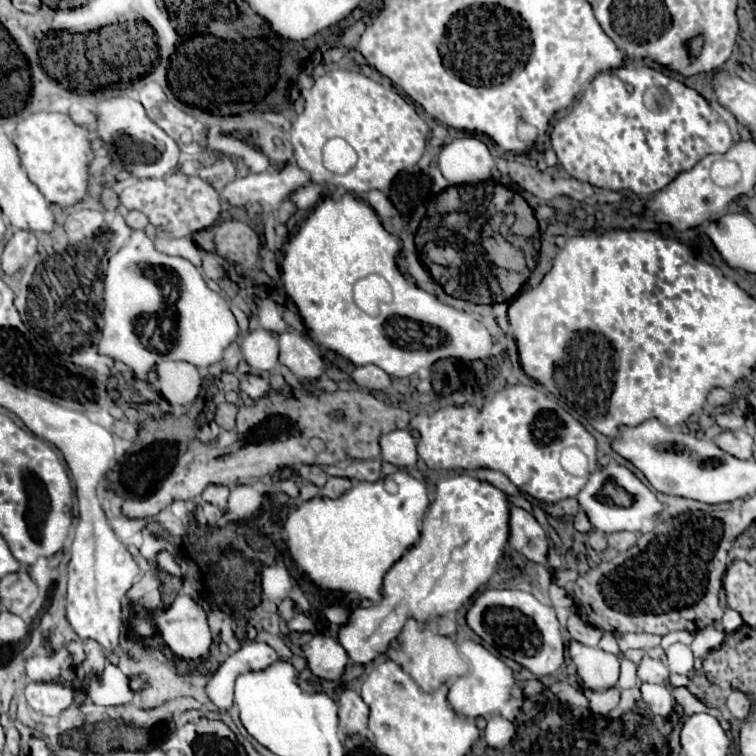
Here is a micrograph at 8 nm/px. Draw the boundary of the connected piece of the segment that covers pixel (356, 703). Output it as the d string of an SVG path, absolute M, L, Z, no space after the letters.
M344 689L338 697L338 719L344 735L356 735L366 729L368 705L354 689Z

